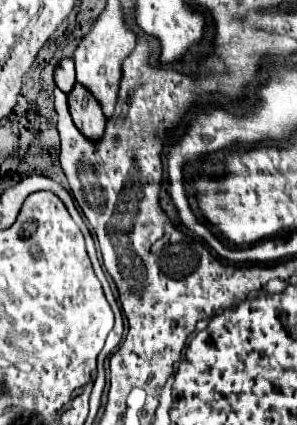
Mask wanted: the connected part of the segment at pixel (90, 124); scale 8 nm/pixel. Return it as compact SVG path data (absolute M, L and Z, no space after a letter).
M76 83L76 87L68 95L68 105L70 105L70 113L72 113L72 119L74 119L74 125L78 127L78 131L82 135L86 135L86 139L90 139L90 141L102 139L104 127L106 127L106 117L102 115L102 107L94 99L94 95L90 95L90 91L86 91L86 87Z

